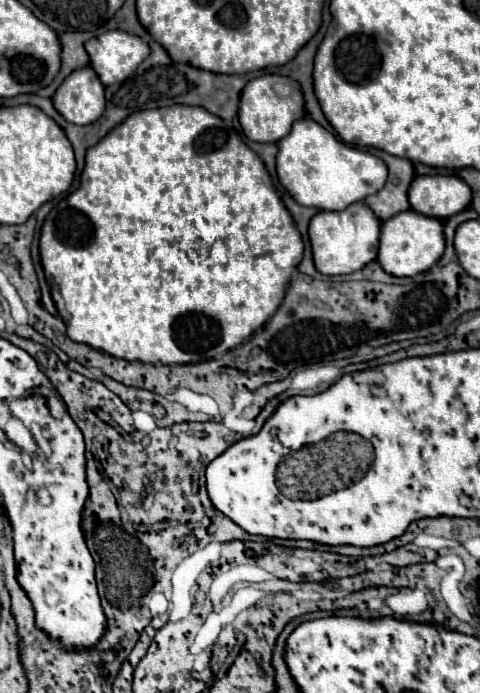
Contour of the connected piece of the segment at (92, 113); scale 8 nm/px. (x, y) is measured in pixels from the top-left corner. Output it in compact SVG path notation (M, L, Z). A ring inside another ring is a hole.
M91 67L77 69L61 83L53 105L69 123L95 123L105 109L105 87Z

